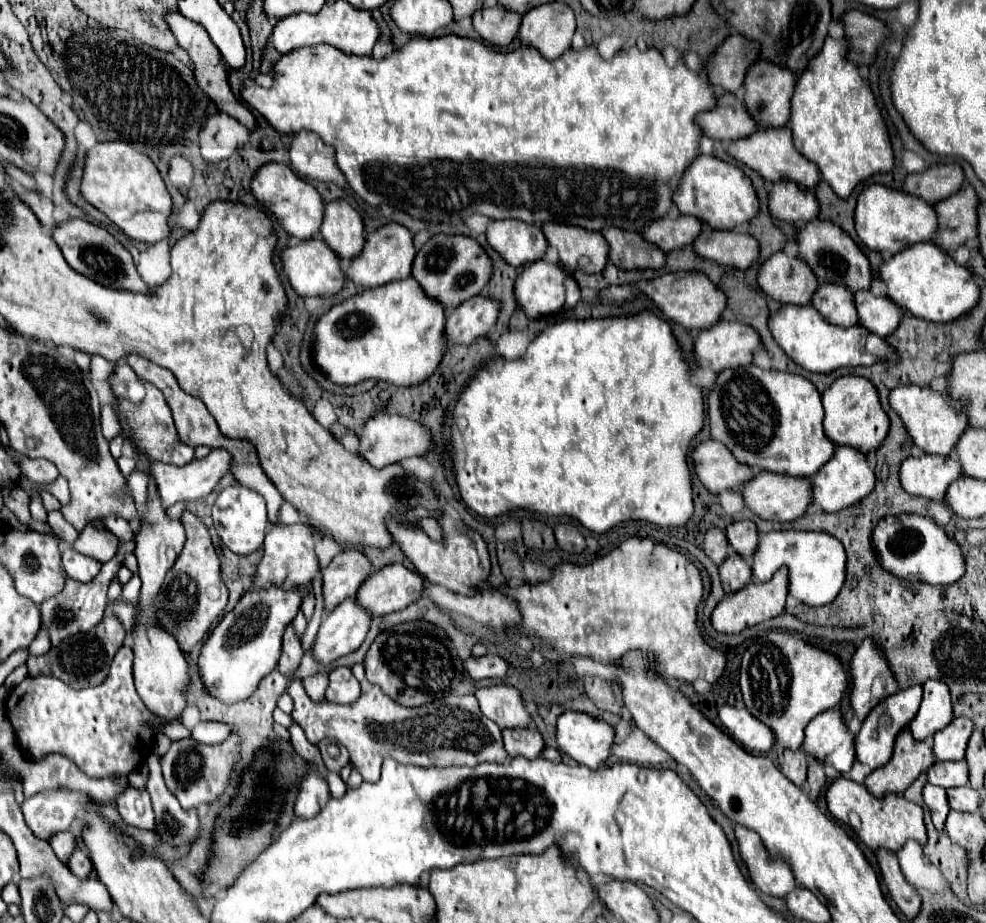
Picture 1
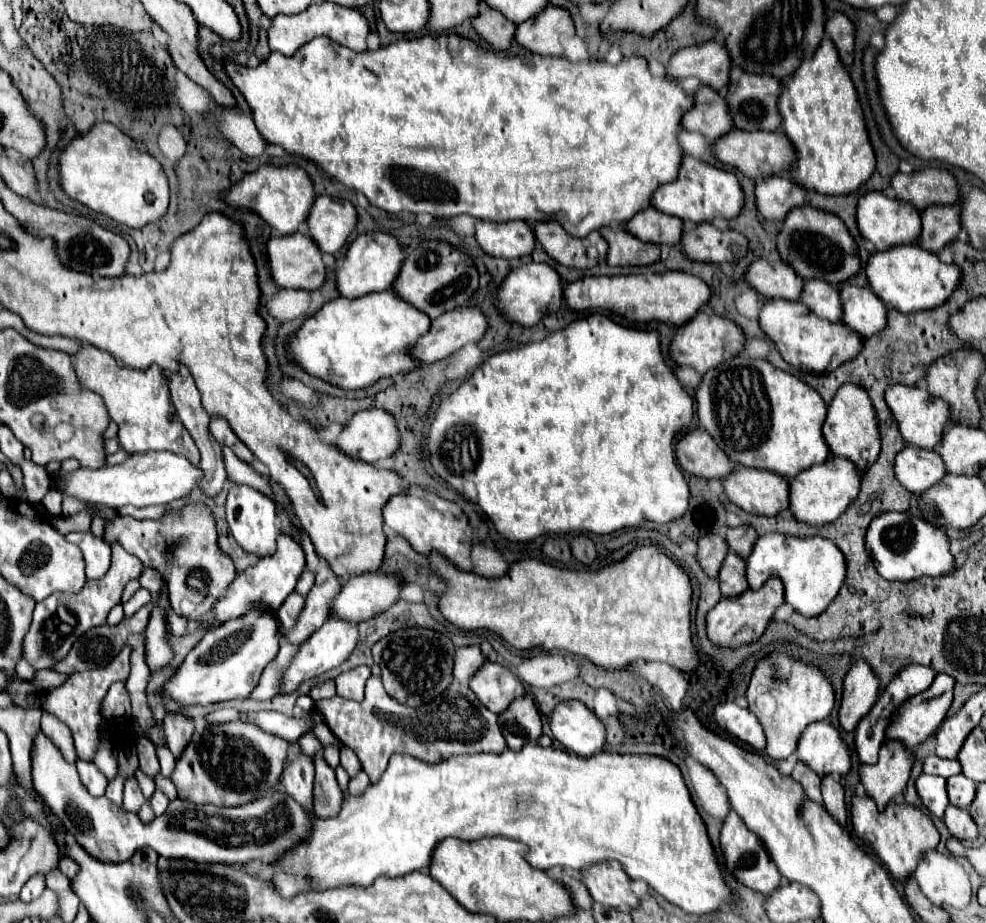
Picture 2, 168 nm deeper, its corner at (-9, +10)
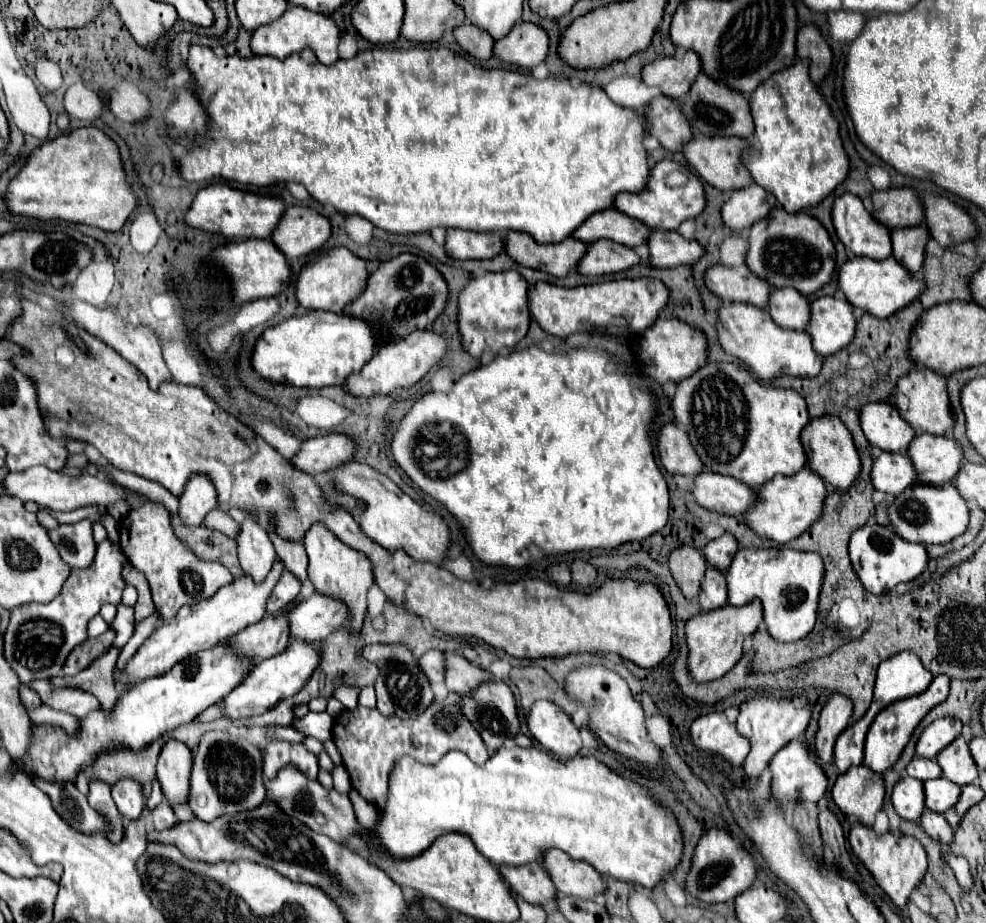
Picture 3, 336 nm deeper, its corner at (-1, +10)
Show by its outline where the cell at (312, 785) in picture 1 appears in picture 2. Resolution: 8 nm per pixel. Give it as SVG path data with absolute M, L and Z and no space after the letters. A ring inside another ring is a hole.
M300 753L294 759L286 761L286 767L282 771L282 785L284 791L296 799L306 809L312 809L312 781L315 778L314 761Z

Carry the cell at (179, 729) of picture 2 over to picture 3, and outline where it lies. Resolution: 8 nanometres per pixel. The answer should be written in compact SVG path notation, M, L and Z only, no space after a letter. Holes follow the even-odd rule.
M170 739L158 757L158 781L168 797L168 803L186 803L192 753L182 741Z

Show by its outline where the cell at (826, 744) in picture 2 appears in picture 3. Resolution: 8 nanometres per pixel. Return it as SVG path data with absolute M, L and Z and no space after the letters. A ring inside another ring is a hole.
M804 739L790 741L784 749L780 749L772 757L770 769L772 769L772 797L782 803L792 803L796 799L818 803L820 797L826 793L826 787L828 787L826 773Z

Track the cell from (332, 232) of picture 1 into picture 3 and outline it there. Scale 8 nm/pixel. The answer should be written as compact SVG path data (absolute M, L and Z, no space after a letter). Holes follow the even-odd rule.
M288 207L282 221L274 229L272 241L288 257L298 259L320 251L332 235L332 223L314 207Z

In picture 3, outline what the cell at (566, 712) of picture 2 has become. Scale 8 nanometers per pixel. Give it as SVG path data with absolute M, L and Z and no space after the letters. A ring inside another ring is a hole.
M536 701L526 721L532 737L548 751L560 757L574 757L582 749L578 727L552 701Z

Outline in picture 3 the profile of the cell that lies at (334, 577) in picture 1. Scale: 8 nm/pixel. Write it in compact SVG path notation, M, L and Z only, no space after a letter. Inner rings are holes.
M288 607L284 613L276 617L266 615L256 625L250 625L248 629L232 635L230 643L236 647L238 653L246 657L254 657L256 661L282 653L290 643L290 637L288 637L288 613L290 611L292 607Z

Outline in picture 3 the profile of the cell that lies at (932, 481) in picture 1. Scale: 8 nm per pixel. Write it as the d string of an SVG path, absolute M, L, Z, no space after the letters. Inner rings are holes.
M878 453L872 467L872 483L874 489L892 495L900 495L904 489L908 489L908 485L914 485L916 469L912 469L908 453Z

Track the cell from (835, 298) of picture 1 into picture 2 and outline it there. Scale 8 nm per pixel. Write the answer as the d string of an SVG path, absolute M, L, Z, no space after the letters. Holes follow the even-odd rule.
M806 281L800 301L820 319L828 319L830 323L840 321L840 293L834 285L826 281Z

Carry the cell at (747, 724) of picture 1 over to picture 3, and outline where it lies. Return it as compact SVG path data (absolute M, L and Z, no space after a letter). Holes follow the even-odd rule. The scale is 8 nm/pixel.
M722 711L698 717L692 723L690 733L698 749L728 761L732 767L740 767L750 749L750 741L740 737L736 725L730 723Z

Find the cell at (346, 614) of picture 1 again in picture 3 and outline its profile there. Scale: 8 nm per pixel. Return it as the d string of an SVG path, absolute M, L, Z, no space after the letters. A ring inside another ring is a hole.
M292 641L286 651L278 653L276 657L264 659L248 673L248 677L234 689L230 691L222 703L226 705L226 715L230 719L240 719L240 717L250 717L250 715L260 715L274 705L278 705L282 699L288 699L296 695L308 677L312 677L312 669L320 665L320 643L316 645L306 645L306 641Z

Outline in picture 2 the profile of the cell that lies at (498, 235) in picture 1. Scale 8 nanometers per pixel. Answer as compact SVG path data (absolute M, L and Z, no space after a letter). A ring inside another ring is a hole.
M476 221L474 235L484 253L502 259L518 259L530 255L536 245L532 227L526 221L508 221L508 225Z

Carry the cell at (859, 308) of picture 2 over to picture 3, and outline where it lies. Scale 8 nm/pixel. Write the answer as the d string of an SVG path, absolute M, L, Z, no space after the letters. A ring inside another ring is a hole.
M824 295L812 301L812 319L806 331L812 335L812 345L820 355L836 353L852 343L852 333L856 333L852 311L844 297Z

